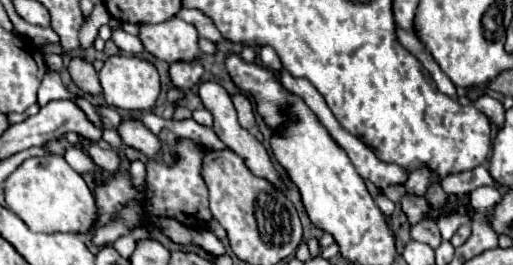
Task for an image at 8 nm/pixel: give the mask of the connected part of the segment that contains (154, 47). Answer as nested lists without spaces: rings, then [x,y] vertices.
[[[174,16],[172,20],[160,24],[142,24],[140,40],[146,50],[160,60],[172,62],[188,62],[188,58],[200,58],[202,52],[198,48],[198,32],[192,24]]]

